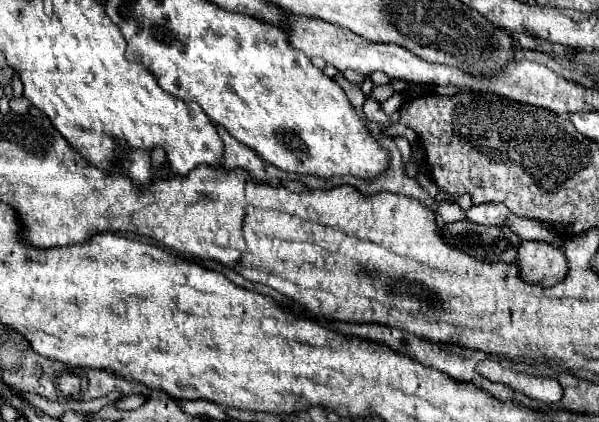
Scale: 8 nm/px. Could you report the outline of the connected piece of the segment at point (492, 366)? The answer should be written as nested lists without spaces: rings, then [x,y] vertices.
[[[484,359],[476,367],[476,373],[490,379],[490,381],[500,381],[500,371],[506,371],[506,369],[502,369],[496,359]]]

